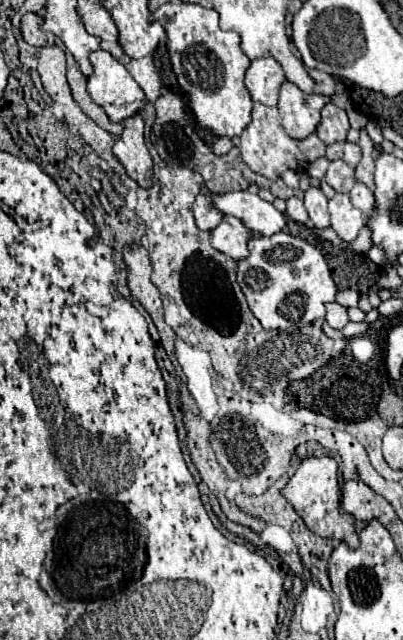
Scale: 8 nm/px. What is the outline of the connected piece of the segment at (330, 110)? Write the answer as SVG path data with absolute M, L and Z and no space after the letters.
M325 103L321 109L321 123L317 125L317 137L325 145L333 145L339 141L345 141L349 129L349 121L343 109L339 109L335 103Z

